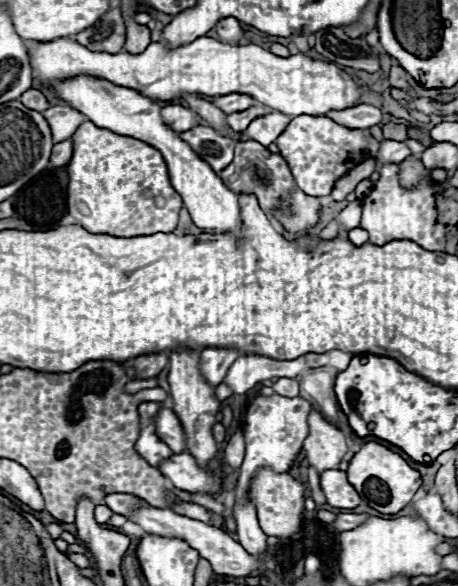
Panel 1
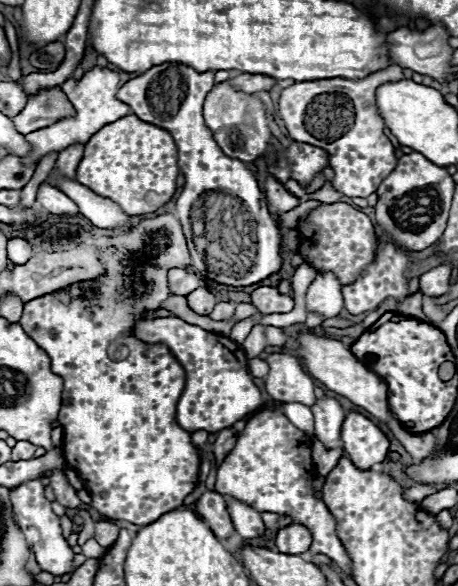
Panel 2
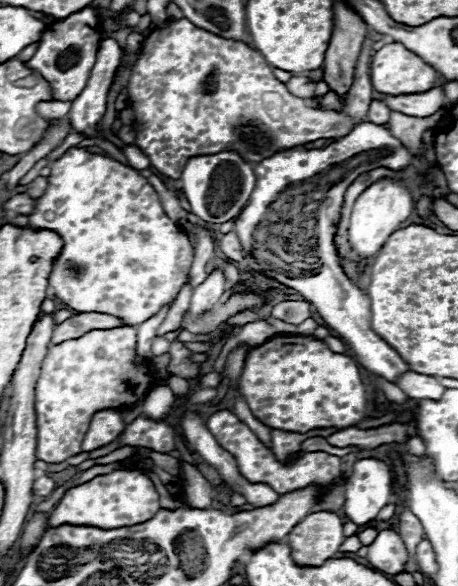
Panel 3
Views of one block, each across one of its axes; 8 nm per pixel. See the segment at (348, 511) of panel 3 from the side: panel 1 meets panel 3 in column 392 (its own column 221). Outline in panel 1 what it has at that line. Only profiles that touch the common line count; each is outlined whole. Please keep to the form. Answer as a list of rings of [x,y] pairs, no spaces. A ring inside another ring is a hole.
[[[172,454],[168,462],[162,462],[158,470],[172,480],[172,484],[186,492],[204,492],[210,496],[220,494],[220,476],[216,472],[208,472],[198,468],[196,460],[190,454]]]

